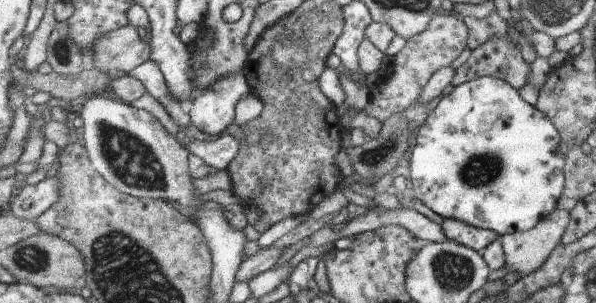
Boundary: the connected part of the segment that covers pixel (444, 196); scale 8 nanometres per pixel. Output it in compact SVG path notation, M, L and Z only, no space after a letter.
M480 76L474 78L470 82L458 85L455 90L448 96L444 97L438 104L437 108L430 113L420 130L417 138L418 144L413 150L411 162L412 183L415 189L415 197L417 197L424 205L427 205L432 211L442 216L444 220L454 219L462 220L462 222L470 222L474 226L490 228L498 232L498 234L506 235L509 233L531 230L532 226L537 226L548 214L555 210L559 205L559 199L563 197L564 189L564 158L558 148L560 148L560 136L556 132L558 128L555 124L548 120L538 108L532 105L526 98L522 97L519 88L500 78L494 76Z

